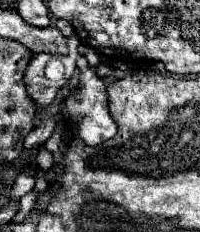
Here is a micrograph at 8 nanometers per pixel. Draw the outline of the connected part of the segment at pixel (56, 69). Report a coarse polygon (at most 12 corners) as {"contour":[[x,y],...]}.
{"contour":[[68,37],[66,57],[32,55],[24,85],[36,111],[56,99],[74,75],[80,39]]}

